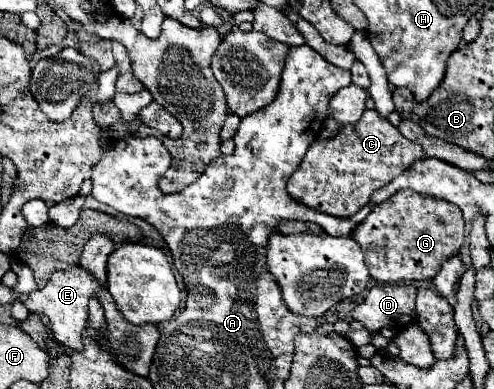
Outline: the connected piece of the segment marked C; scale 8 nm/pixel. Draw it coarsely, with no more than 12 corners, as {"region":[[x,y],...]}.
{"region":[[364,110],[316,138],[288,180],[308,208],[350,218],[426,154]]}

